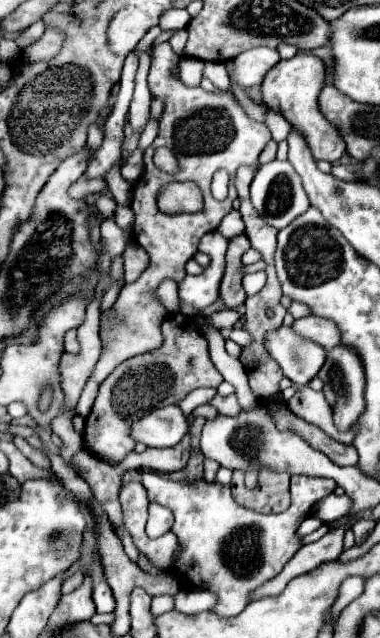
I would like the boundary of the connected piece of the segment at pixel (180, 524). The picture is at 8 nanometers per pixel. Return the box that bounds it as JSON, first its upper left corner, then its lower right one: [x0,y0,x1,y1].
[138,469,336,617]

